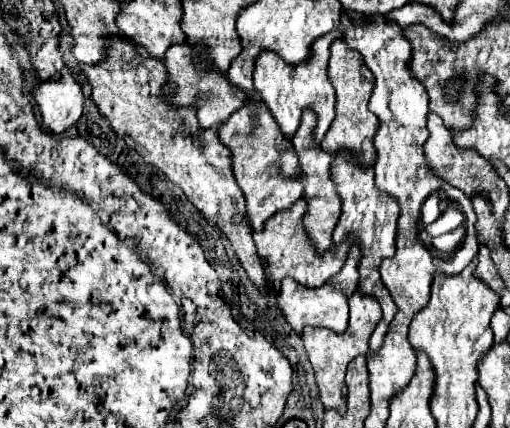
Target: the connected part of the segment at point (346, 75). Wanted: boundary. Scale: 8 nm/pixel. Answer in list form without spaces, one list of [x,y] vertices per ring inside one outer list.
[[[337,39],[331,45],[331,57],[329,57],[329,79],[337,91],[337,115],[325,133],[321,147],[329,153],[337,153],[341,149],[349,151],[357,161],[363,165],[369,165],[375,161],[375,149],[373,149],[373,137],[379,129],[377,115],[367,109],[369,97],[373,93],[373,73],[369,73],[369,67],[363,65],[361,53],[349,49],[345,45],[345,39]]]

